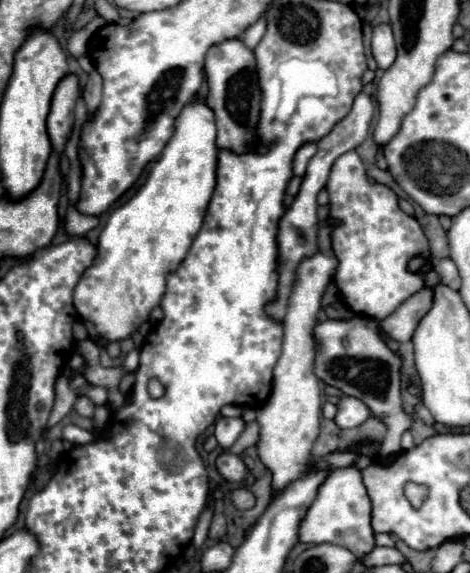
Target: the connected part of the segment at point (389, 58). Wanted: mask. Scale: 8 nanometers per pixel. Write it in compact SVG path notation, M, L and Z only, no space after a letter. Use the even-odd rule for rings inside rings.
M379 24L373 28L373 38L371 38L371 50L373 56L379 64L379 68L387 70L393 62L395 62L395 40L393 40L393 32L389 24Z

